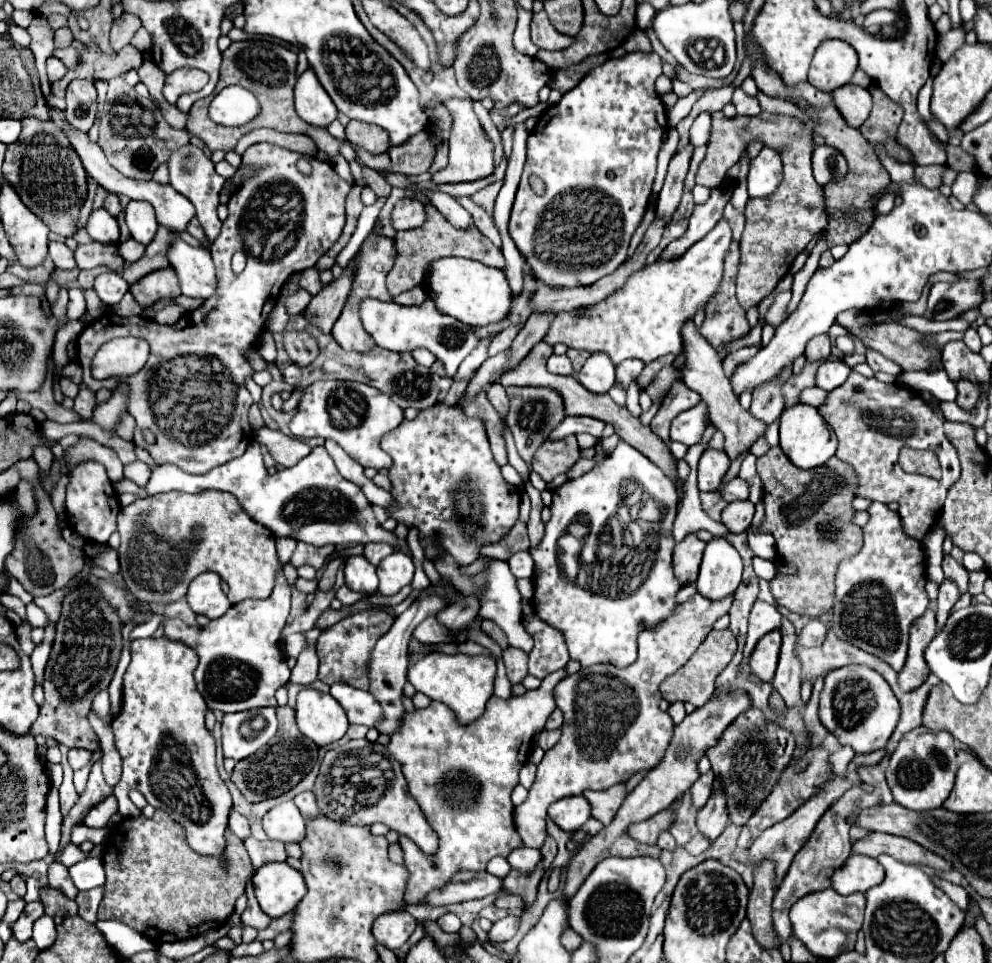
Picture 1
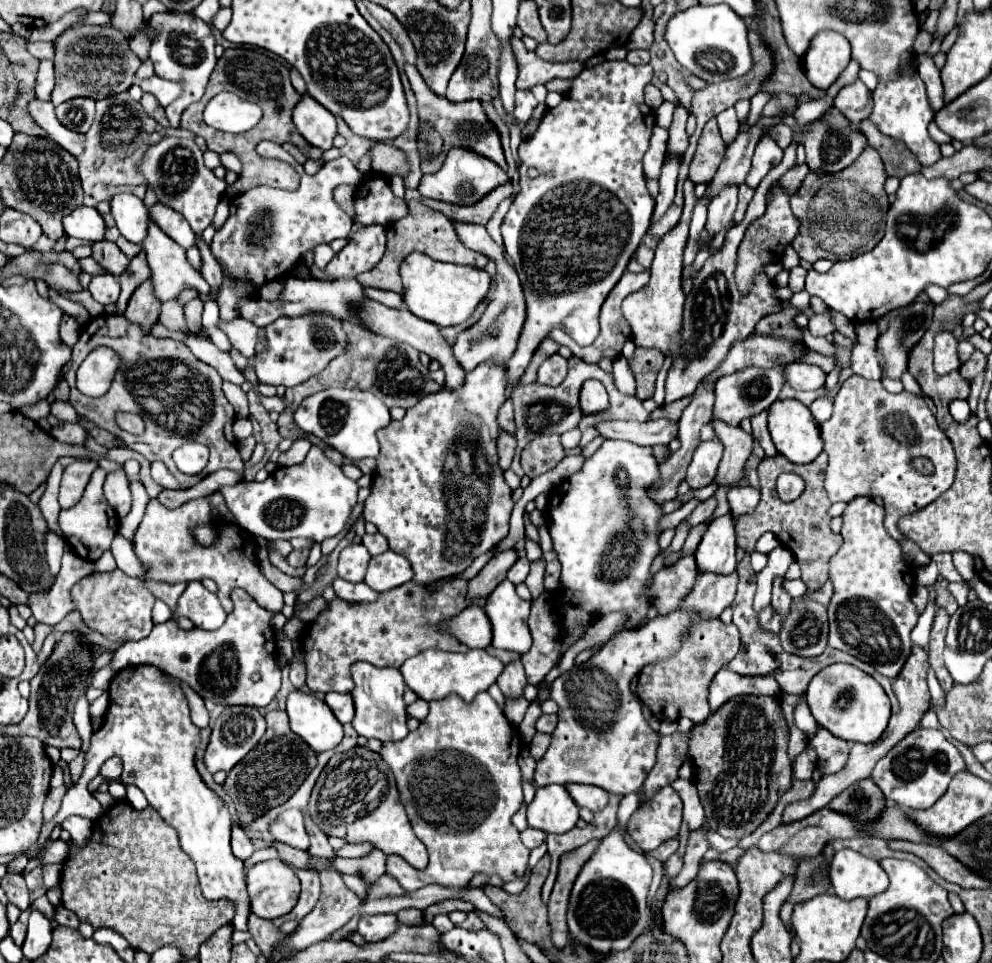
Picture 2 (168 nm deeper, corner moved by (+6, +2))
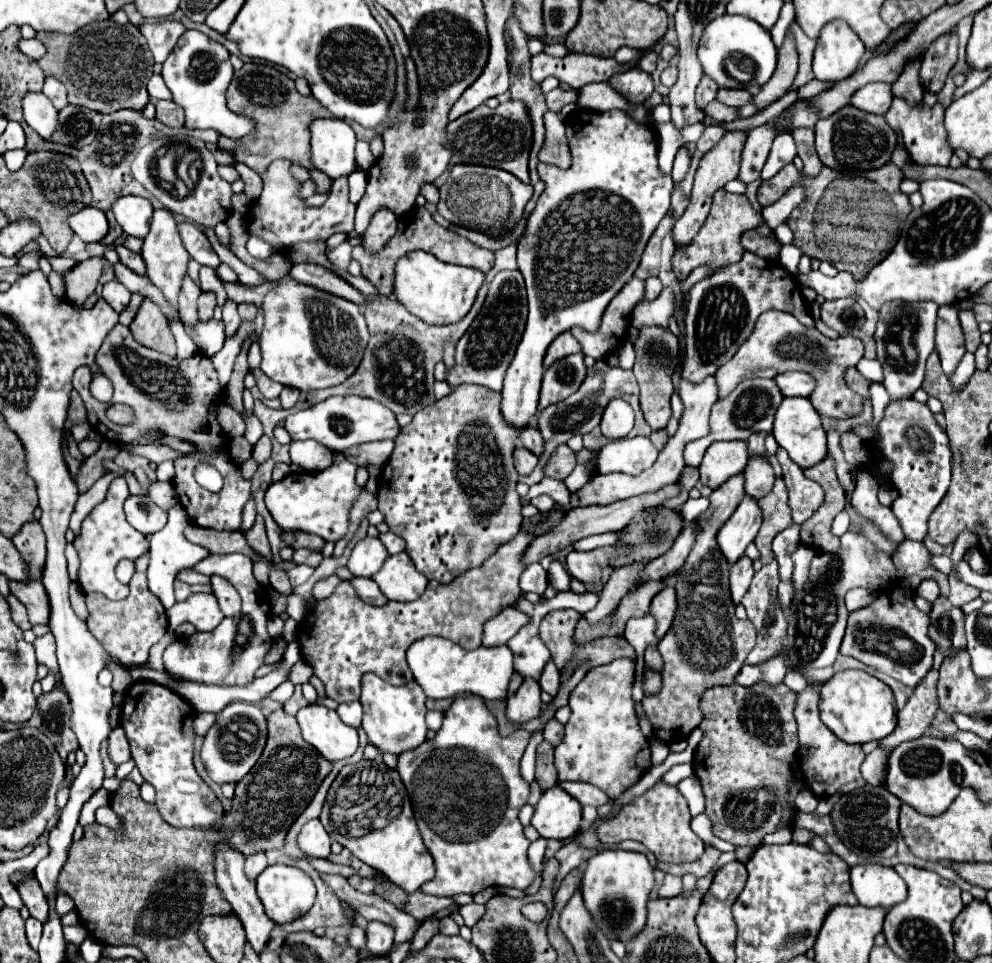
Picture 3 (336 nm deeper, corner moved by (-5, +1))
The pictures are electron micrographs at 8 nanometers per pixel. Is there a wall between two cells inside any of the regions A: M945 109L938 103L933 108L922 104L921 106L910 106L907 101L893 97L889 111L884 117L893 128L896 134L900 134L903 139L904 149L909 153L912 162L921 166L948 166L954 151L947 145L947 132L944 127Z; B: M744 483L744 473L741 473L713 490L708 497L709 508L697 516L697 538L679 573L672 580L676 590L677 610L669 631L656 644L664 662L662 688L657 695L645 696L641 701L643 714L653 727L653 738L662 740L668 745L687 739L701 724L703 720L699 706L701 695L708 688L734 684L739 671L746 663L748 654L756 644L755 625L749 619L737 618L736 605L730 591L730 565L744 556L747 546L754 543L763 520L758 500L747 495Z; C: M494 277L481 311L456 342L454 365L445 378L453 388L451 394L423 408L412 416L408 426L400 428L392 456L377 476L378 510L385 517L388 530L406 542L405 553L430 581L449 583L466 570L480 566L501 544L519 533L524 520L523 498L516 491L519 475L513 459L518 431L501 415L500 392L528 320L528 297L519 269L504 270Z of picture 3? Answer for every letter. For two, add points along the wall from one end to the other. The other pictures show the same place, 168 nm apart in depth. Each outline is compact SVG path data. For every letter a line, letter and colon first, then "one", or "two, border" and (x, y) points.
A: one
B: two, border (745, 492), (731, 515), (721, 525), (716, 534), (718, 548), (729, 565)
C: two, border (453, 389), (462, 383), (470, 383), (482, 385), (499, 393)

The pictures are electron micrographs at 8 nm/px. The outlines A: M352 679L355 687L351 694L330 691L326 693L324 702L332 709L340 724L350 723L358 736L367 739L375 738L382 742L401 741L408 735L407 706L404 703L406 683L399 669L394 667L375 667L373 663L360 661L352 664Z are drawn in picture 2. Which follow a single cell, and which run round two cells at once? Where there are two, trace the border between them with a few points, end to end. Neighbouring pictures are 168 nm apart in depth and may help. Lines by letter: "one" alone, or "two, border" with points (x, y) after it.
A: two, border (351, 693), (354, 705), (354, 715), (351, 722)

